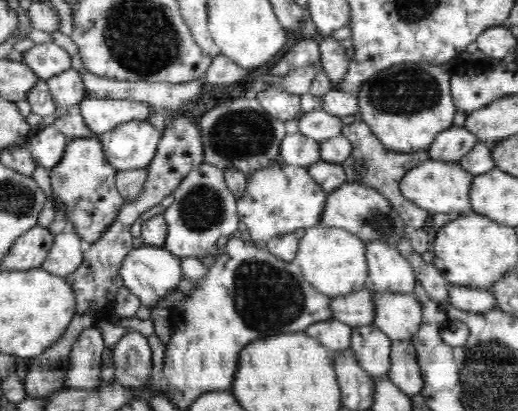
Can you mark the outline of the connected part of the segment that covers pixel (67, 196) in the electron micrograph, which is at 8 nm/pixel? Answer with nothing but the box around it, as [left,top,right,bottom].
[50,135,125,246]

